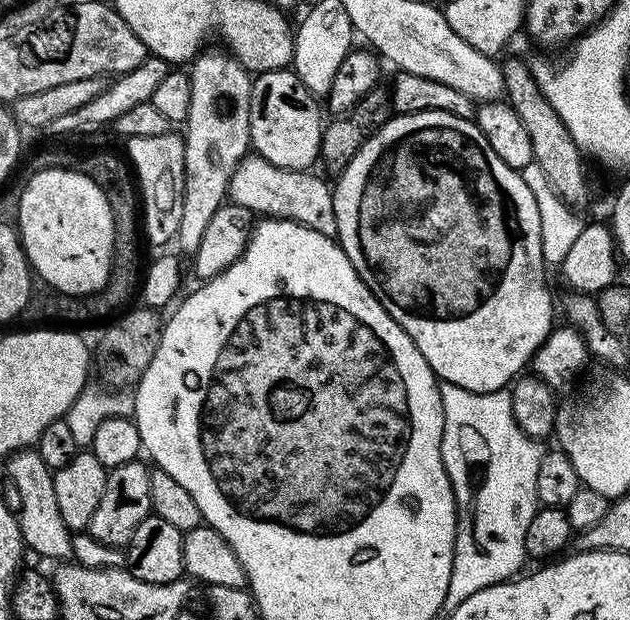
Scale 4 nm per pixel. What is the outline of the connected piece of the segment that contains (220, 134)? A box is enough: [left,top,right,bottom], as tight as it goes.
[177,50,252,254]

